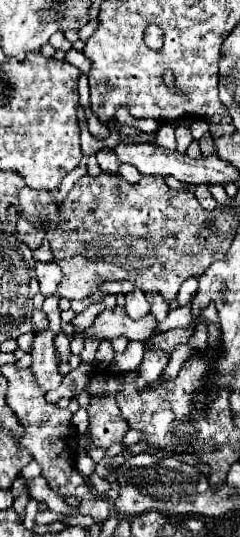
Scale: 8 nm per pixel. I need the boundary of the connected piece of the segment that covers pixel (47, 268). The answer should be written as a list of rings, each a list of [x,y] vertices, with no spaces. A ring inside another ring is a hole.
[[[36,263],[36,275],[40,283],[40,291],[48,297],[54,295],[58,289],[58,283],[62,281],[60,267],[56,263]]]

